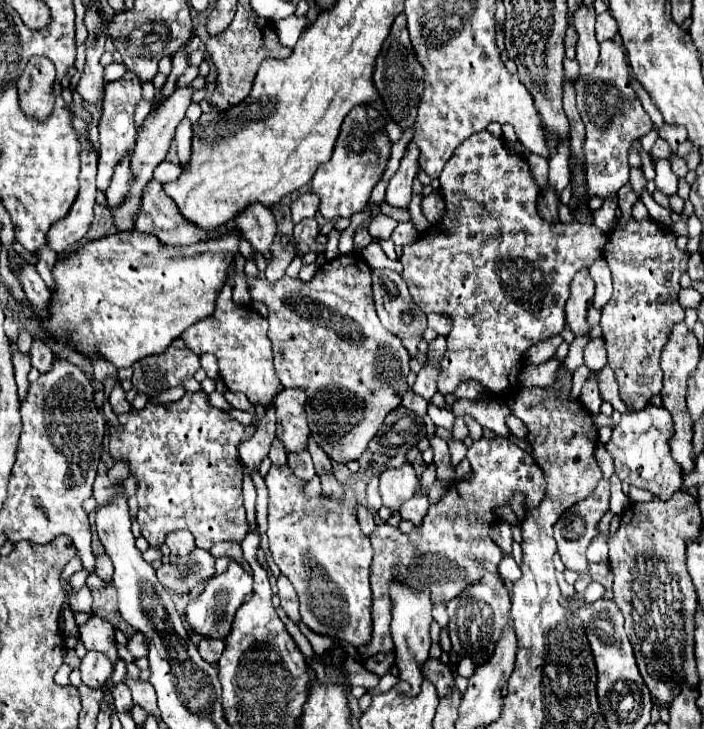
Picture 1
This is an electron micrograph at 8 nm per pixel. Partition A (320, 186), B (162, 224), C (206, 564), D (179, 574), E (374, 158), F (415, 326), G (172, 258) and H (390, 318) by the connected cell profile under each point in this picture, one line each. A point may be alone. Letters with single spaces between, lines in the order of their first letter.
A E
B
C D
F H
G

